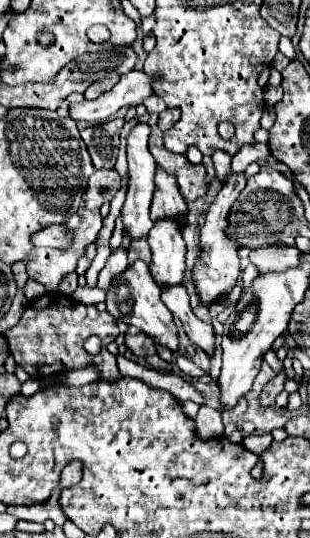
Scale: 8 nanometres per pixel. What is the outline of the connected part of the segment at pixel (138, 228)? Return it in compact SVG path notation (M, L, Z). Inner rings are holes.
M139 123L128 136L128 168L130 168L130 186L128 186L128 194L126 194L126 202L122 206L122 224L124 230L130 234L130 238L140 238L140 236L148 236L150 228L152 228L152 220L148 214L150 208L150 200L152 200L152 192L154 192L154 170L156 170L156 162L152 160L152 154L148 152L149 137L151 127L146 123Z

